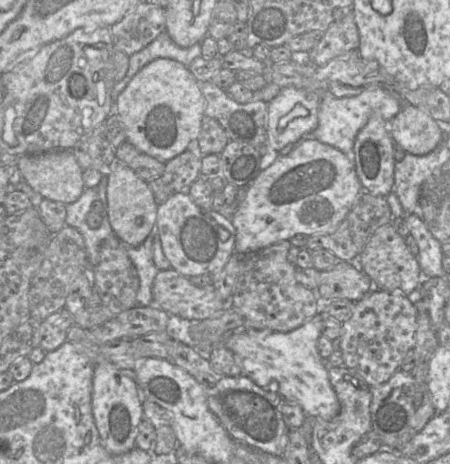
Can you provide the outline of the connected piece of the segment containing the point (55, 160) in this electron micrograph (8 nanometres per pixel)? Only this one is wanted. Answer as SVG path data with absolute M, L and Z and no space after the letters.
M71 150L20 156L16 165L22 180L44 199L68 205L77 201L85 190L82 178L83 169Z

